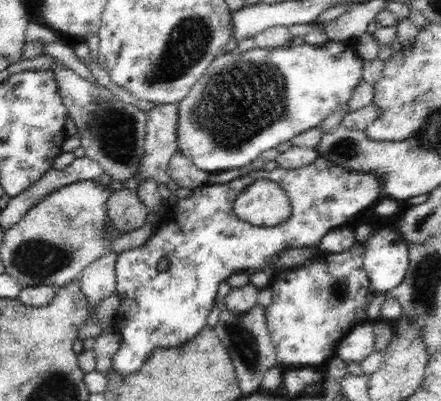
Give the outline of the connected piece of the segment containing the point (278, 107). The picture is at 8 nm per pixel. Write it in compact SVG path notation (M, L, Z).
M328 40L322 45L300 44L276 49L253 48L243 52L220 53L184 99L178 102L178 150L198 169L210 173L250 165L263 151L274 149L292 137L317 127L348 103L354 87L362 81L364 60L356 53L356 40Z

